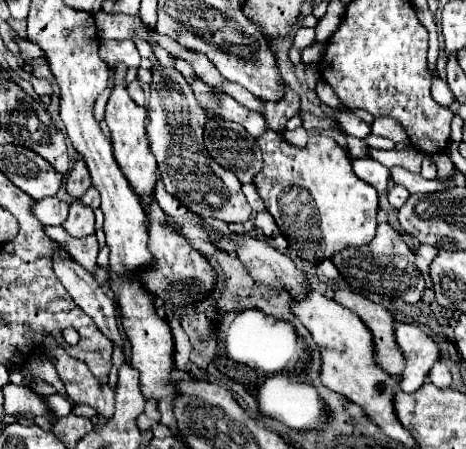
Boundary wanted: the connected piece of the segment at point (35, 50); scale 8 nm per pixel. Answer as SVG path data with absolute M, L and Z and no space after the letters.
M17 38L17 44L19 44L19 50L21 50L21 56L25 58L25 60L37 60L37 58L45 58L45 54L43 54L43 50L39 50L39 46L35 46L33 42L27 42L27 40L21 40L21 38Z

